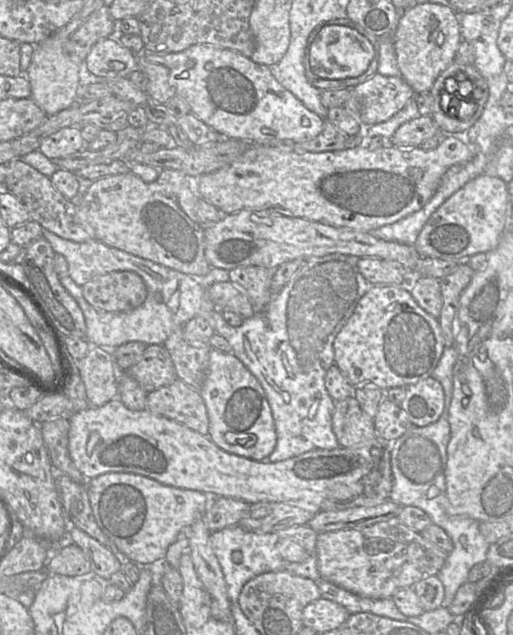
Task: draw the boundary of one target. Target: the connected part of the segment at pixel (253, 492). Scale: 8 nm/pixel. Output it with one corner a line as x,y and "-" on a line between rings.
118,397
103,406
88,407
67,415
70,422
69,454
76,468
87,480
108,472
127,472
154,479
164,485
238,499
248,504
283,502
302,507
311,513
376,506
389,499
393,485
392,442
379,437
351,447
315,449
287,460
270,462
267,459
256,461
228,453
219,448
208,436
181,423
153,414
148,409
141,411
128,409

